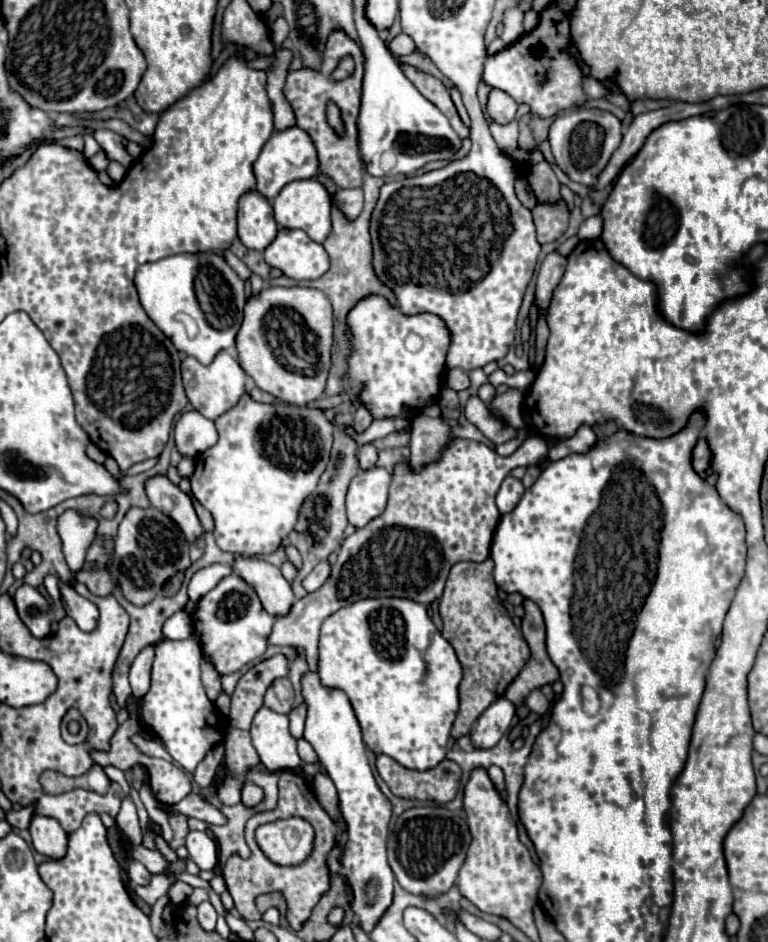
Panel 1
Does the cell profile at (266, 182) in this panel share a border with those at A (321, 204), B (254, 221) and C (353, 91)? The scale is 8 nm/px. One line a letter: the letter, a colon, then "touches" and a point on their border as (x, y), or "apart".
A: touches (290, 182)
B: touches (262, 194)
C: touches (313, 144)

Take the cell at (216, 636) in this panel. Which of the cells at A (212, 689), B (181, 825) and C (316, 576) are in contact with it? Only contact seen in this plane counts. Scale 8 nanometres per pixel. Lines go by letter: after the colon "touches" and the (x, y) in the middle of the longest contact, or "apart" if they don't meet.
A: touches (213, 665)
B: apart
C: apart

